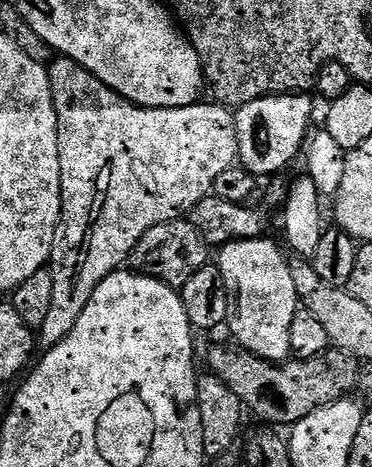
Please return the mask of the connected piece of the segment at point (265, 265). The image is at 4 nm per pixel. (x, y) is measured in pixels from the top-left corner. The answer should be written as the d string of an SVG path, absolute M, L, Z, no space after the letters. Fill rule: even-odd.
M263 235L221 246L219 253L222 254L216 257L216 264L230 292L228 330L231 335L248 352L265 361L281 363L290 357L288 339L292 336L292 319L299 311L300 302L296 283L292 283L290 261L282 254L283 246L268 238Z

